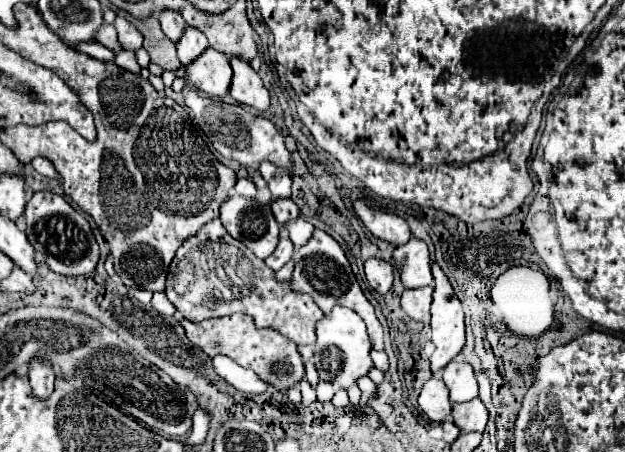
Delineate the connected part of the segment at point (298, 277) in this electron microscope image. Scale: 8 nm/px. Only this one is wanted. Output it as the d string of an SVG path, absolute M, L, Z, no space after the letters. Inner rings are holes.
M316 229L312 239L294 253L294 263L296 263L296 267L294 267L294 275L292 275L292 285L294 285L296 291L308 293L324 313L330 313L330 309L336 307L336 305L350 307L352 311L356 311L364 319L364 323L368 327L372 347L376 351L384 349L384 333L382 333L380 321L376 319L374 307L364 297L352 269L350 269L350 263L348 263L346 255L344 255L344 249L326 231Z

